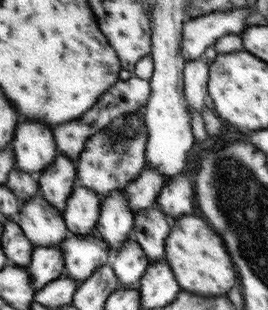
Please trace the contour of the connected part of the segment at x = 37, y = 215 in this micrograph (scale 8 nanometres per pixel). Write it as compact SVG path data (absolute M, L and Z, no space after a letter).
M42 193L25 202L19 224L36 247L58 247L74 235L65 213L58 211Z

